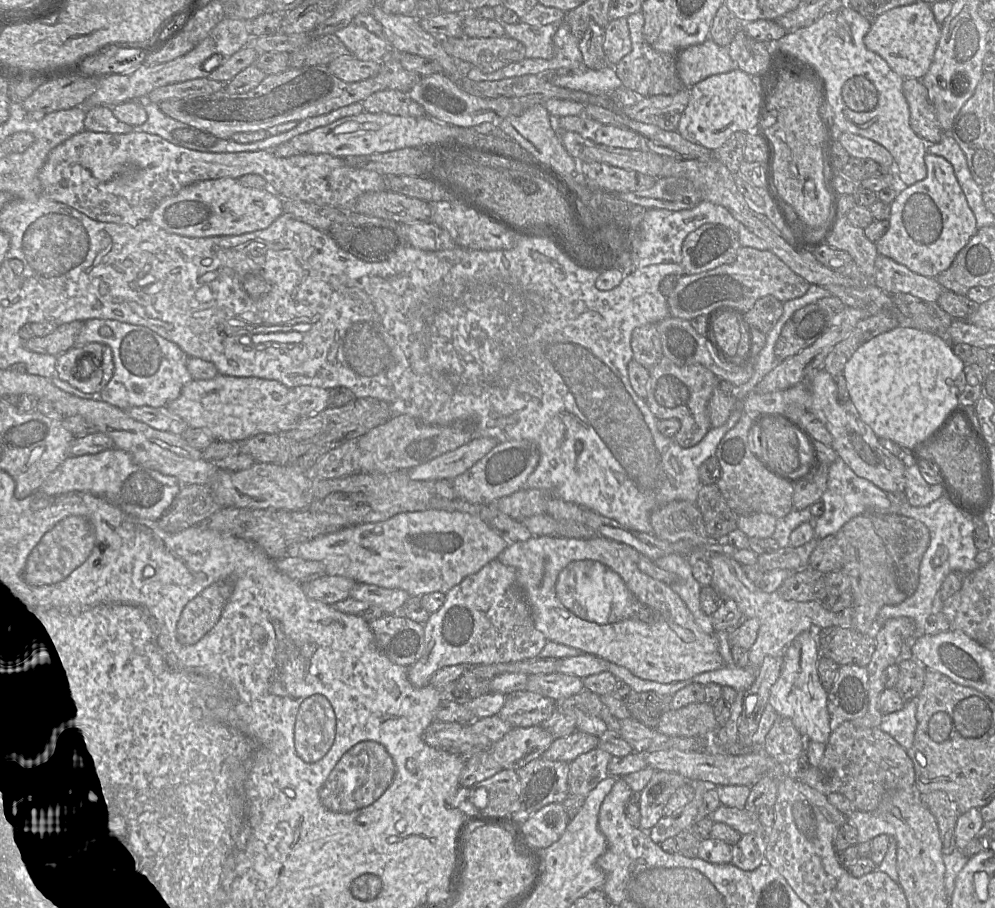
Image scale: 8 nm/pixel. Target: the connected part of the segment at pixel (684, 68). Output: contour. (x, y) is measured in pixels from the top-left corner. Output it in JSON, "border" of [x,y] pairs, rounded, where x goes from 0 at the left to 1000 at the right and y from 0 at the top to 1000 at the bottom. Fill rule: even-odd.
{"border":[[[715,42],[706,48],[692,51],[679,61],[679,77],[688,97],[709,86],[742,76],[732,52],[721,50]]]}

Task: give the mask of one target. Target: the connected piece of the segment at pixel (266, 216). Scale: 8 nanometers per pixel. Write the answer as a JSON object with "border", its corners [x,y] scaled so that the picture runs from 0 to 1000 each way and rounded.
{"border":[[[235,196],[195,202],[162,222],[150,242],[164,253],[190,262],[233,260],[269,251],[285,235],[284,219],[270,207],[244,205]]]}

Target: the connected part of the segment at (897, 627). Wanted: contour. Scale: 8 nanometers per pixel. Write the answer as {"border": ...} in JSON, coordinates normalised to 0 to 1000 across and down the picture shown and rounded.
{"border":[[[902,680],[891,683],[880,699],[880,711],[871,733],[873,778],[870,786],[856,795],[857,798],[868,802],[883,801],[887,786],[883,782],[883,768],[889,759],[889,738],[897,731],[903,731],[907,725],[918,725],[916,713],[919,708],[920,685],[913,680]]]}

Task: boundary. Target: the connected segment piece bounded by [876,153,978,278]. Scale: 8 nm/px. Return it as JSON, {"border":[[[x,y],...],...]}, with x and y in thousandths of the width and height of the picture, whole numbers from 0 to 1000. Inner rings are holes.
{"border":[[[935,169],[929,172],[929,178],[932,186],[931,195],[903,213],[895,224],[893,252],[880,267],[880,272],[883,280],[911,293],[917,300],[941,306],[957,291],[961,281],[981,258],[983,250],[980,237],[972,224],[956,180],[946,172]]]}

